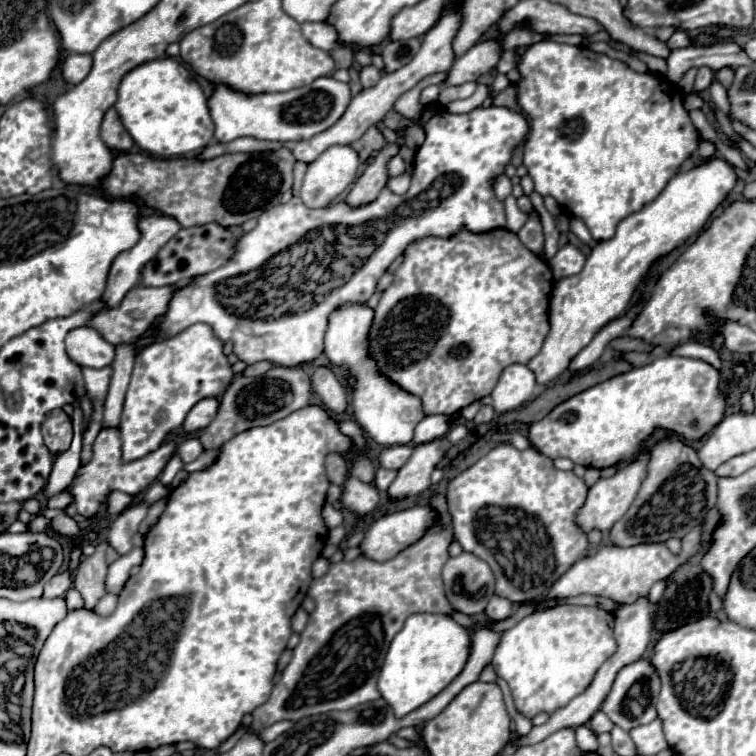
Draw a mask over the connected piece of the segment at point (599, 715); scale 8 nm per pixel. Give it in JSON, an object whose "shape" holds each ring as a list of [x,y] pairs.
{"shape":[[[597,710],[597,712],[591,716],[591,720],[587,722],[587,726],[589,726],[595,734],[603,734],[603,732],[611,732],[611,730],[613,730],[613,722],[611,722],[601,710]]]}

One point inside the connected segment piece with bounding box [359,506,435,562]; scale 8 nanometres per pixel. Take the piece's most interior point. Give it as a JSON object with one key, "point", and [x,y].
{"point":[387,536]}

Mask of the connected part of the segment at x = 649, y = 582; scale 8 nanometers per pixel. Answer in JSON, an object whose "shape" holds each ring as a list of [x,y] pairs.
{"shape":[[[697,526],[683,538],[683,548],[681,548],[679,556],[673,556],[665,544],[637,544],[637,546],[629,546],[629,548],[621,548],[621,546],[613,546],[613,544],[599,546],[595,554],[577,560],[551,586],[551,590],[543,596],[543,600],[547,602],[547,600],[559,600],[559,598],[579,596],[579,594],[599,594],[599,596],[613,598],[615,602],[621,602],[621,604],[631,604],[639,596],[645,596],[657,580],[669,578],[669,574],[679,564],[683,564],[689,556],[693,556],[697,552],[699,530],[701,530],[701,526]]]}

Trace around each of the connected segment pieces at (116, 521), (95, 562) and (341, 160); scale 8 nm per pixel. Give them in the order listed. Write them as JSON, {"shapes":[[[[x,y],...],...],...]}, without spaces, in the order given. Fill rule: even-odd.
{"shapes":[[[[143,502],[131,504],[125,512],[113,518],[109,526],[107,542],[117,550],[117,554],[129,554],[135,546],[143,546],[143,534],[139,532],[139,524],[147,514],[147,506]]],[[[99,542],[95,548],[95,554],[81,560],[81,564],[77,568],[77,576],[73,580],[73,586],[83,596],[87,610],[93,610],[95,604],[107,592],[105,590],[105,576],[107,576],[105,548],[107,548],[107,542]]],[[[331,146],[309,164],[299,198],[311,208],[323,208],[355,180],[359,154],[351,146]]]]}

